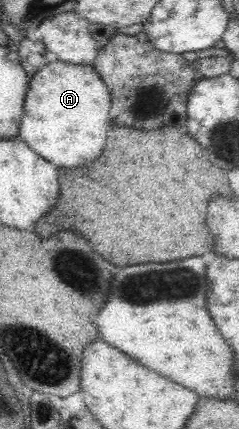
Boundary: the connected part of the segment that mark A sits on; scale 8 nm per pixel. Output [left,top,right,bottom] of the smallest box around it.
[19,62,110,169]

